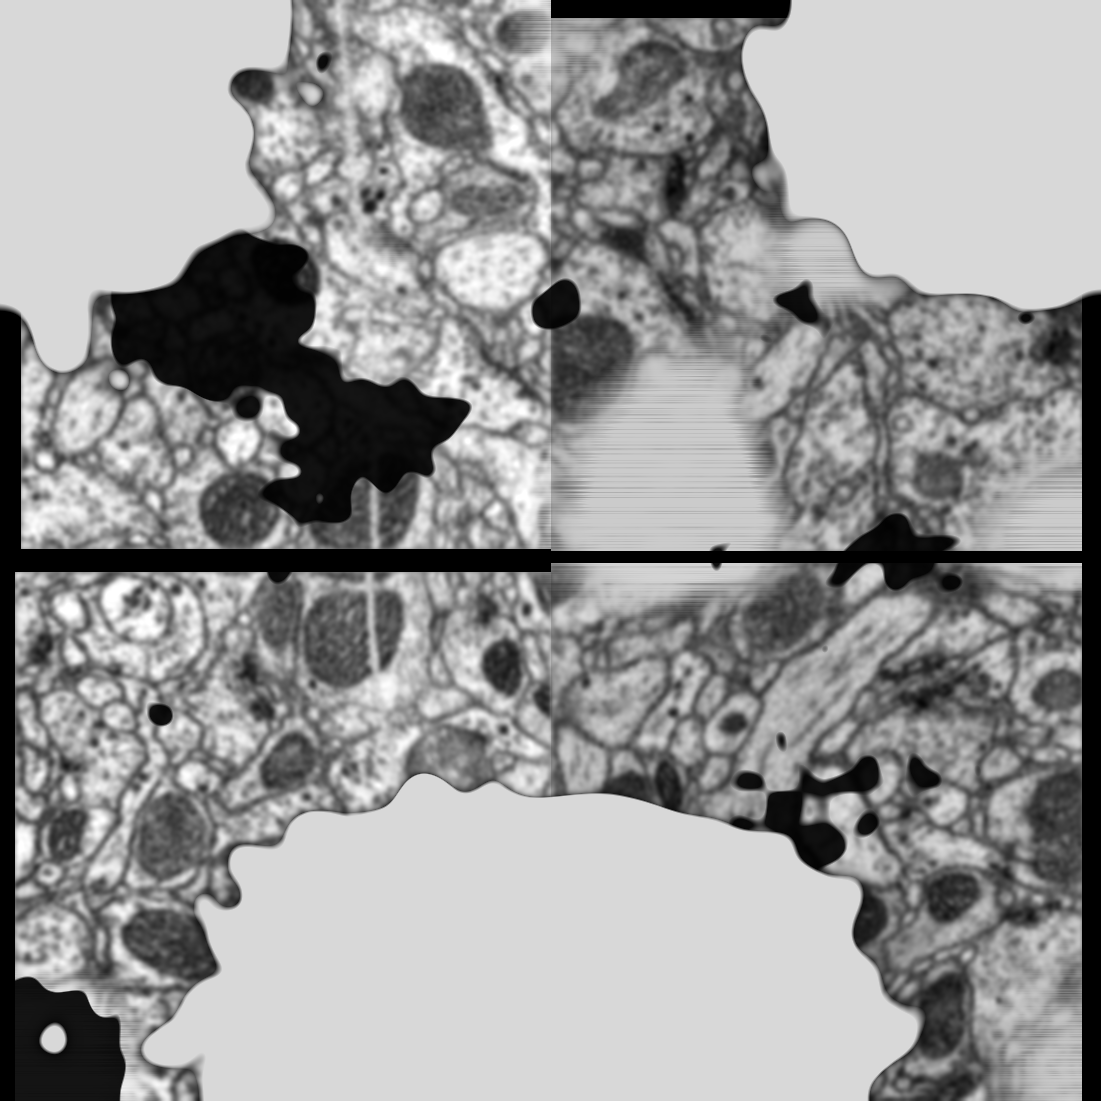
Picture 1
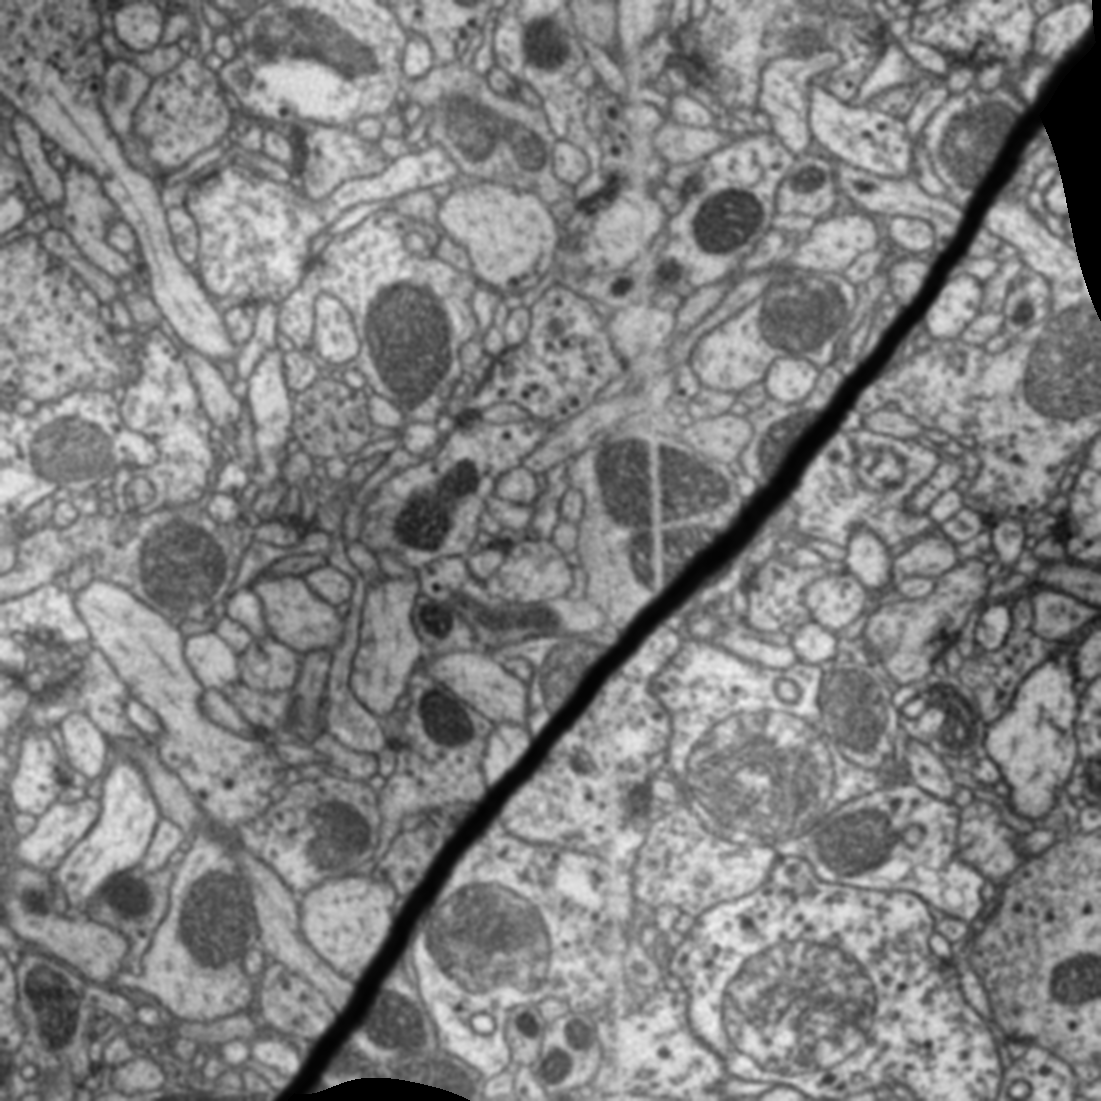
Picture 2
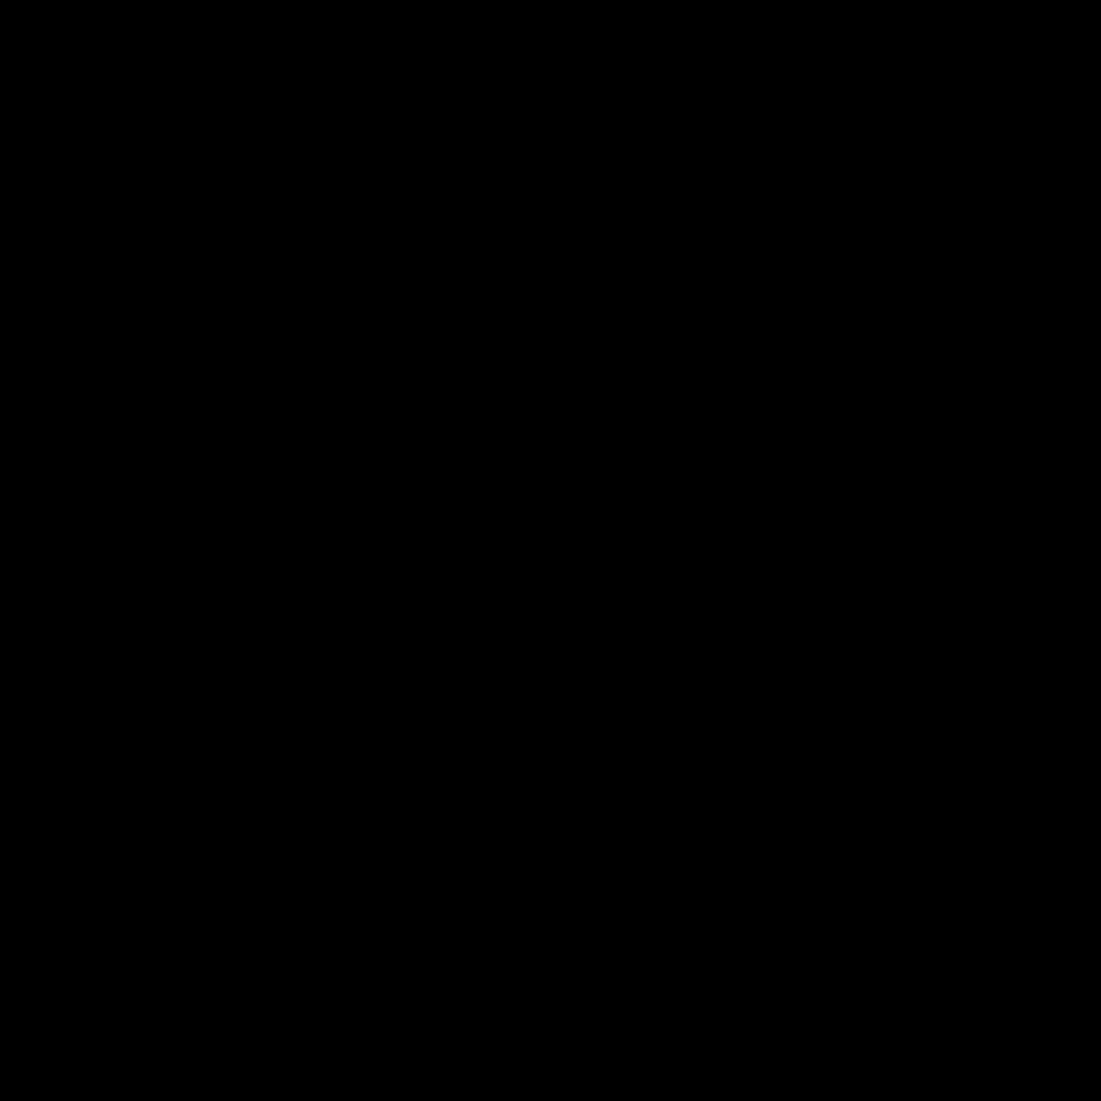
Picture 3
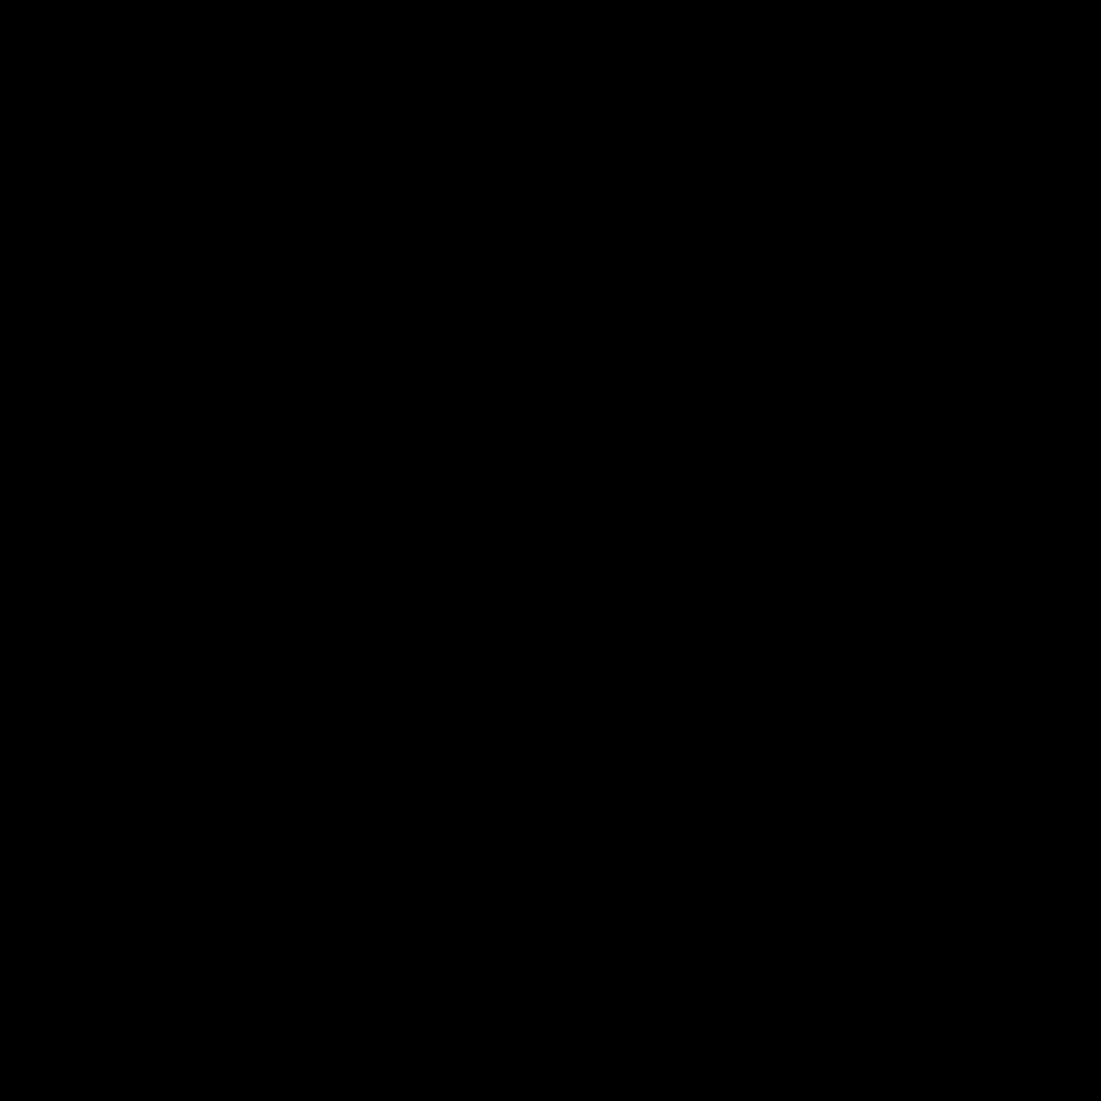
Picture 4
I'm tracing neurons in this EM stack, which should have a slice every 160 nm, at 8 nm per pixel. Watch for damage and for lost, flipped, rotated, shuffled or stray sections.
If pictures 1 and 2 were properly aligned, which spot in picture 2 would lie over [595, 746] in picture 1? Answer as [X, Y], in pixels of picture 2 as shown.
[369, 668]

